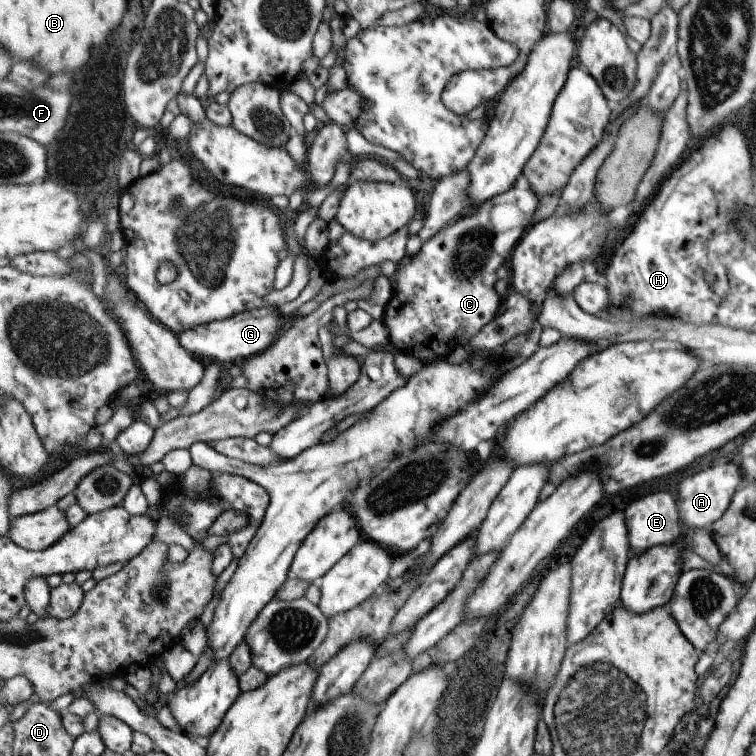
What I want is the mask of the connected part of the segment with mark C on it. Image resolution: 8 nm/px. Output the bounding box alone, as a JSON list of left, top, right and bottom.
[382,178,538,364]

